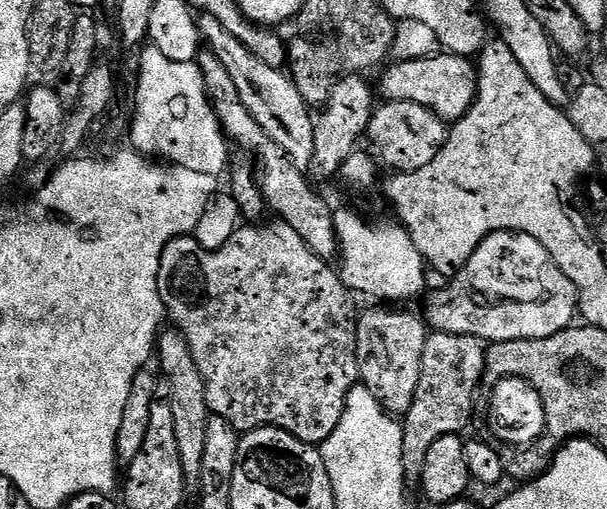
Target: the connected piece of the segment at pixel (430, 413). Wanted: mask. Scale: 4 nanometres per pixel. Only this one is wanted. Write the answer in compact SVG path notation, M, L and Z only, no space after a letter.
M439 332L429 333L426 348L422 352L422 372L418 380L418 392L414 392L414 404L410 404L410 412L402 418L404 472L409 479L418 480L422 476L422 464L426 464L426 452L430 452L430 444L434 444L434 440L442 440L442 436L447 434L465 433L464 429L472 422L472 409L476 406L476 389L484 378L484 370L486 374L487 366L488 346L480 338Z

